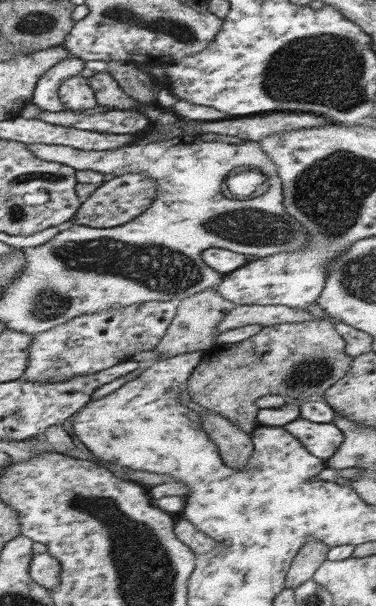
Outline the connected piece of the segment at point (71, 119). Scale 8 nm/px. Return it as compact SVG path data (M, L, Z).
M70 109L58 112L46 112L44 110L42 114L38 114L36 117L56 125L120 135L138 134L154 123L144 111L138 109L113 109L108 113L100 113L100 115L91 115L90 112L76 112Z

